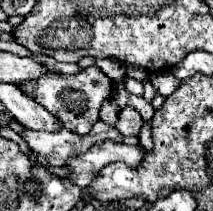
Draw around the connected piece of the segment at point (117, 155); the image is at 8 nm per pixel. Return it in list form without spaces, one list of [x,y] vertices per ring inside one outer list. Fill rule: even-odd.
[[[98,142],[92,146],[84,156],[68,160],[68,166],[72,170],[70,180],[86,188],[104,166],[112,162],[126,162],[130,168],[138,168],[144,160],[144,146],[142,144],[126,144],[126,142]]]

